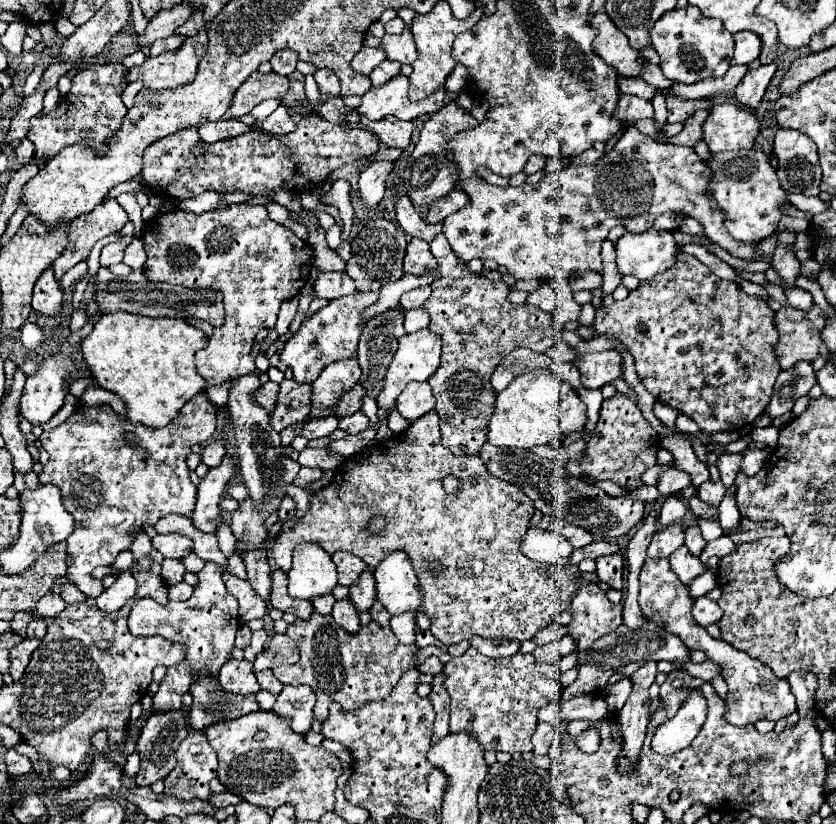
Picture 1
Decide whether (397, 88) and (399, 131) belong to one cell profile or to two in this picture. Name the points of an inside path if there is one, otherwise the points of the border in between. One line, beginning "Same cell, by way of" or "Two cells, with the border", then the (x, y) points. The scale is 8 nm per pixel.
Two cells, with the border (361, 115), (365, 115), (372, 121), (382, 120), (390, 115), (397, 116), (397, 118), (404, 121), (412, 121)

